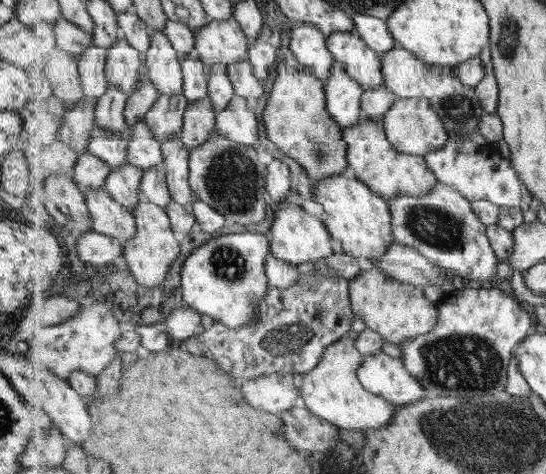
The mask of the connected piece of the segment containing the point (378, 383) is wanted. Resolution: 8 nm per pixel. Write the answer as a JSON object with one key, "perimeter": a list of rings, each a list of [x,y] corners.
{"perimeter":[[[383,351],[364,358],[363,364],[358,370],[358,377],[365,390],[381,395],[398,406],[408,405],[430,396],[426,388],[419,382],[419,379],[409,372],[401,358],[393,358],[389,354],[383,353]]]}

